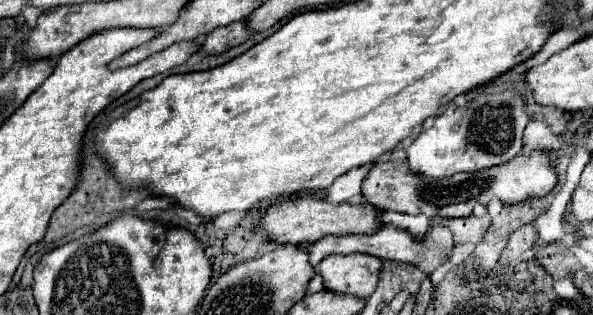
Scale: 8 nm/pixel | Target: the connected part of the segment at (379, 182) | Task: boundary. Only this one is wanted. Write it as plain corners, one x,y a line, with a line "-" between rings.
394,149
390,153
390,157
386,161
376,161
372,165
372,169
368,171
368,175
364,177
362,183
362,197
366,199
368,205
376,207
378,211
398,211
398,213
408,213
408,215
420,215
424,213
426,217
434,217
434,215
442,215
442,217
468,217
474,209
476,203
488,205
490,199
498,197
504,205
510,203
520,203
532,197
544,197
548,191
554,189
556,185
556,171
552,167
552,161
548,157
548,151
534,151
528,157
514,157
514,161
508,161
504,165
496,165
484,171
474,171
474,173
456,173
450,177
442,177
442,179
434,179
434,177
424,177
418,173
412,173
408,167
408,159
406,159
406,151
404,149

